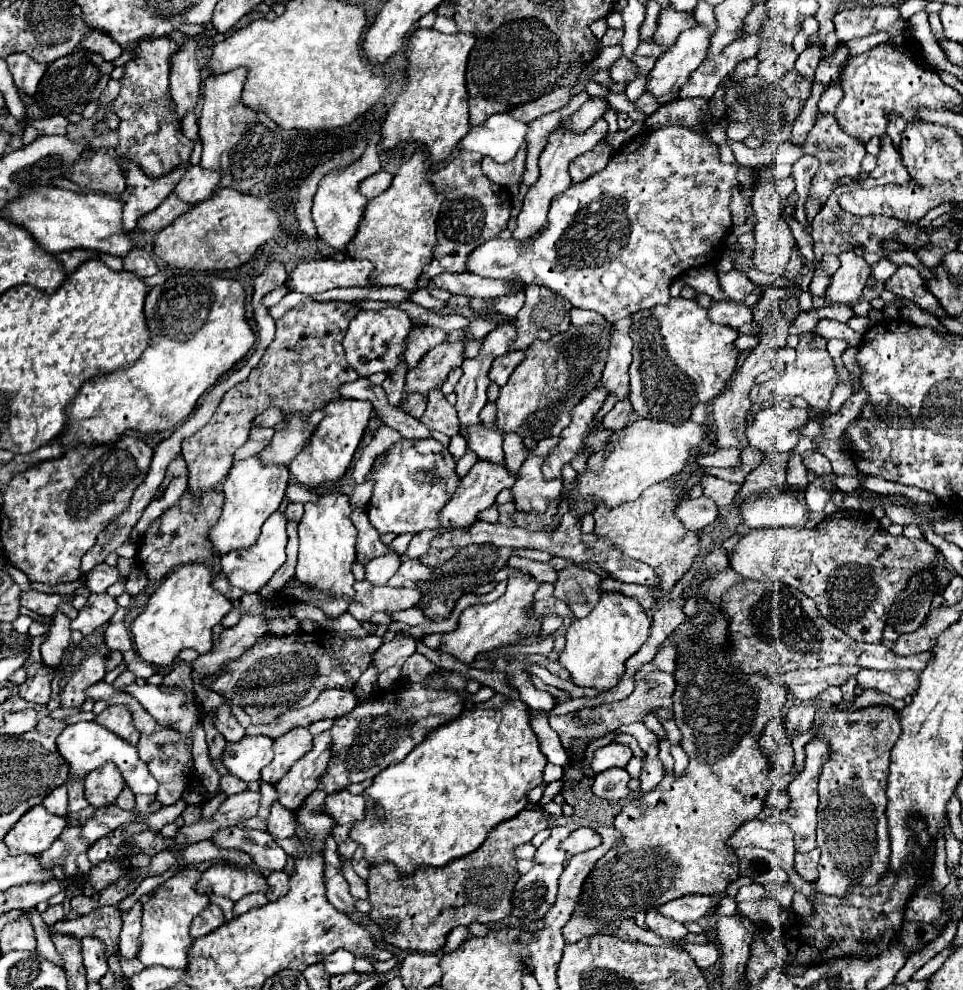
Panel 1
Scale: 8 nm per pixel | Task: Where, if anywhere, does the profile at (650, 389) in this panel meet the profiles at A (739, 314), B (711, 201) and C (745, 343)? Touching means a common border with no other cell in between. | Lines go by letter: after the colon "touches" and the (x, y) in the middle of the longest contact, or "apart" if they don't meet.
A: touches (719, 323)
B: touches (660, 304)
C: touches (734, 345)

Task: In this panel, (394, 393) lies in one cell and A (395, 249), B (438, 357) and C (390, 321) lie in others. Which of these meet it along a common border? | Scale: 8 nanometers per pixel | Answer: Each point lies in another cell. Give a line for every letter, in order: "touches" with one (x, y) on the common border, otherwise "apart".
A: apart
B: touches (404, 383)
C: touches (397, 367)

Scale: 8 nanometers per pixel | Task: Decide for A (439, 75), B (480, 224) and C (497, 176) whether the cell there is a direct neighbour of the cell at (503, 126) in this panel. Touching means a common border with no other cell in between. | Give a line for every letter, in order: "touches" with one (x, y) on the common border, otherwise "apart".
A: touches (464, 136)
B: touches (472, 151)
C: touches (504, 162)

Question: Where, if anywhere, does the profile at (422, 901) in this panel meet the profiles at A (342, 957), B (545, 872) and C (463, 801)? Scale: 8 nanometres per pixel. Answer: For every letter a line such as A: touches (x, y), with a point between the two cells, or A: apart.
A: apart
B: touches (511, 896)
C: touches (466, 854)

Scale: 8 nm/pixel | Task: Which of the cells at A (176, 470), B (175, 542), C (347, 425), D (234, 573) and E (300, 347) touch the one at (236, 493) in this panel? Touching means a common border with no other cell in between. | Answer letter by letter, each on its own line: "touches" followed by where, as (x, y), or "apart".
A: apart
B: touches (215, 524)
C: touches (289, 473)
D: touches (254, 540)
E: touches (228, 470)

